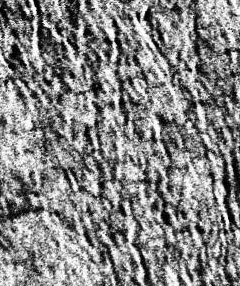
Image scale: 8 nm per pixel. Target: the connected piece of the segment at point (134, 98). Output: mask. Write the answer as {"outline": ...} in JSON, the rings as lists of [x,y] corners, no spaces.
{"outline":[[[130,79],[130,81],[122,83],[122,91],[126,93],[128,103],[132,103],[132,105],[142,105],[142,107],[148,105],[146,89],[148,87],[146,87],[146,83],[142,79]]]}

